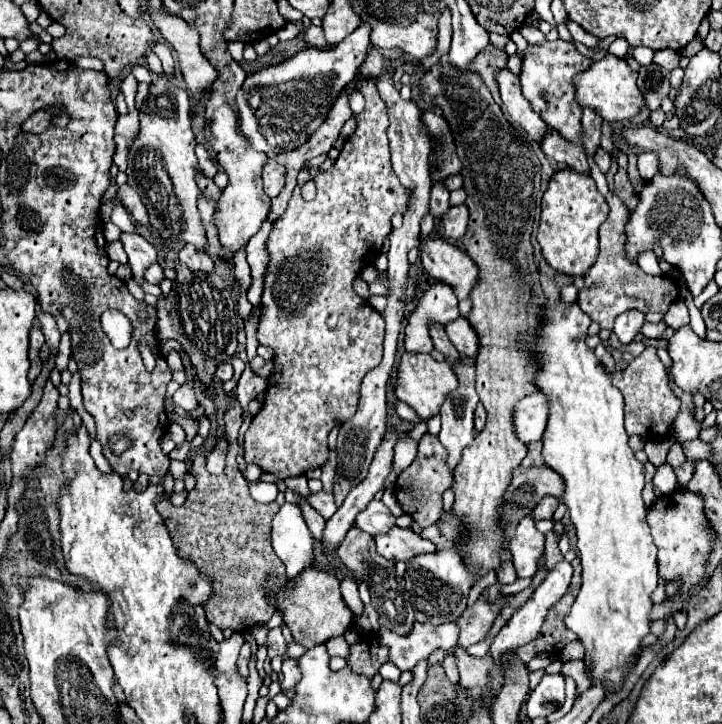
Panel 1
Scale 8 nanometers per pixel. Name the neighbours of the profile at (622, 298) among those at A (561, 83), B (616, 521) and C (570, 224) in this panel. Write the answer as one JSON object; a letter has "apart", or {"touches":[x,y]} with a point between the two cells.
{"A":{"touches":[581,128]},"B":{"touches":[584,312]},"C":{"touches":[602,222]}}

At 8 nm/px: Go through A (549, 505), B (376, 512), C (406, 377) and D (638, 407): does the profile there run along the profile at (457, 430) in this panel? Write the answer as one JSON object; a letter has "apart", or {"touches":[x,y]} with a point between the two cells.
{"A":"apart","B":"apart","C":{"touches":[450,390]},"D":"apart"}

